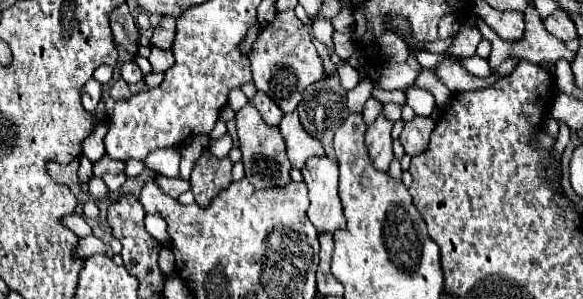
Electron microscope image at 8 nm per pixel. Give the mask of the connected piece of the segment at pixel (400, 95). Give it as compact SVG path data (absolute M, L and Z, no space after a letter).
M374 81L374 93L372 95L382 103L400 103L400 105L406 103L406 94L402 89L398 89L398 91L382 91L382 89L376 87L376 81Z

